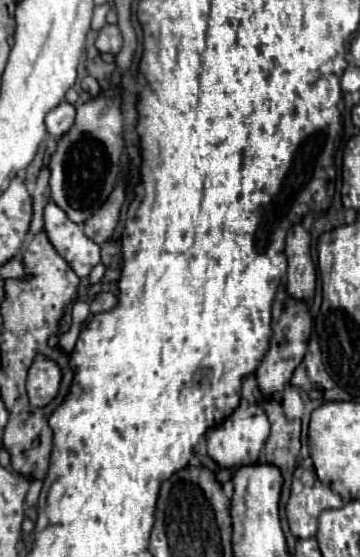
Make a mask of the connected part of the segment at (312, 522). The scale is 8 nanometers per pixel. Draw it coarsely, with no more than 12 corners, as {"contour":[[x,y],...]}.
{"contour":[[296,472],[286,506],[290,532],[314,538],[318,516],[342,498]]}

